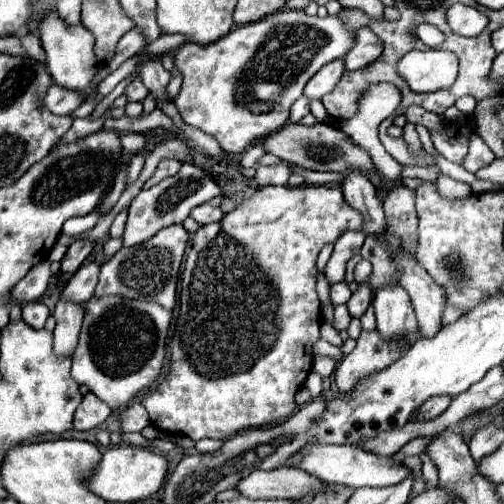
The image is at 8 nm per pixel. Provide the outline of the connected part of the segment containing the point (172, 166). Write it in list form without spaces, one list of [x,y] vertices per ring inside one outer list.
[[[165,159],[165,161],[161,161],[159,163],[159,167],[157,167],[157,171],[155,171],[155,175],[143,185],[145,189],[149,189],[149,187],[153,187],[155,183],[159,183],[159,181],[163,181],[165,177],[169,177],[169,175],[175,175],[177,171],[179,171],[179,167],[181,167],[181,163],[179,161],[175,161],[175,159]]]

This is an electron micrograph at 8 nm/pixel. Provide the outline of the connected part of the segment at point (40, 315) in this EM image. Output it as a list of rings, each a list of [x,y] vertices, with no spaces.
[[[27,303],[22,307],[22,319],[33,329],[41,329],[47,317],[49,317],[49,309],[43,303]]]

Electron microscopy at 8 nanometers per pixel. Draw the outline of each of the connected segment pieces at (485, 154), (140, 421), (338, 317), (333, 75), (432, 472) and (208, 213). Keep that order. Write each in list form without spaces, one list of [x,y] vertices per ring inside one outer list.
[[[473,133],[469,137],[469,151],[465,161],[463,161],[463,167],[469,171],[469,173],[477,173],[481,167],[487,167],[491,165],[491,161],[495,159],[495,155],[491,153],[491,149],[483,143],[483,139]]]
[[[139,401],[131,403],[121,413],[121,427],[123,427],[123,431],[141,431],[147,425],[149,425],[149,417],[147,417],[145,407]]]
[[[335,305],[335,317],[333,317],[333,327],[337,331],[343,331],[349,327],[349,321],[351,321],[351,315],[347,311],[345,305]]]
[[[335,59],[327,65],[323,65],[315,77],[311,77],[311,81],[305,85],[305,97],[309,99],[321,99],[323,95],[331,93],[335,89],[335,85],[339,83],[339,79],[343,77],[345,69],[343,69],[343,59]]]
[[[421,455],[423,459],[423,479],[425,479],[425,491],[431,491],[437,485],[437,469],[431,465],[431,461]]]
[[[209,203],[205,205],[199,205],[191,211],[191,217],[199,223],[199,225],[207,225],[207,223],[215,223],[215,221],[221,221],[223,217],[223,211],[219,207],[211,207]]]

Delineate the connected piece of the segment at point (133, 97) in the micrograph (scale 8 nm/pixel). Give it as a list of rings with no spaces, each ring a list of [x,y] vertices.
[[[135,77],[129,85],[127,85],[127,89],[125,89],[125,95],[129,97],[129,101],[143,101],[145,97],[147,97],[147,89],[143,87],[143,83],[141,83],[141,79],[139,77]]]

